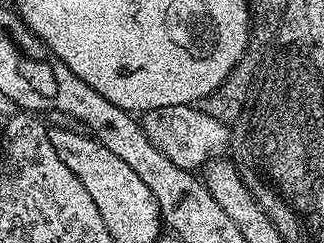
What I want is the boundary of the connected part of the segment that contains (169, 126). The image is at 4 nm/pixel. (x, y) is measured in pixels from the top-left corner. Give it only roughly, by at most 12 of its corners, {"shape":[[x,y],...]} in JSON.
{"shape":[[196,105],[143,112],[146,137],[199,172],[230,147],[230,127]]}

